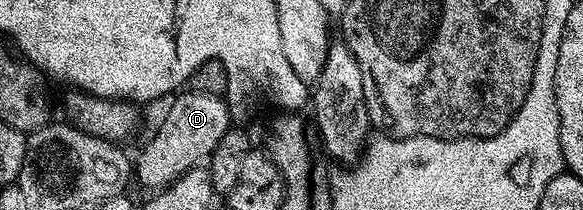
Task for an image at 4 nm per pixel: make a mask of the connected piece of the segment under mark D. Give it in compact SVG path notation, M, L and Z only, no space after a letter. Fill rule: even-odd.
M191 90L181 91L171 101L173 104L169 106L160 129L153 134L152 141L145 146L140 161L137 164L135 161L135 179L137 176L146 187L152 188L151 190L163 190L191 168L207 161L212 155L214 146L222 142L222 134L226 134L233 123L226 101L224 96L202 94Z

